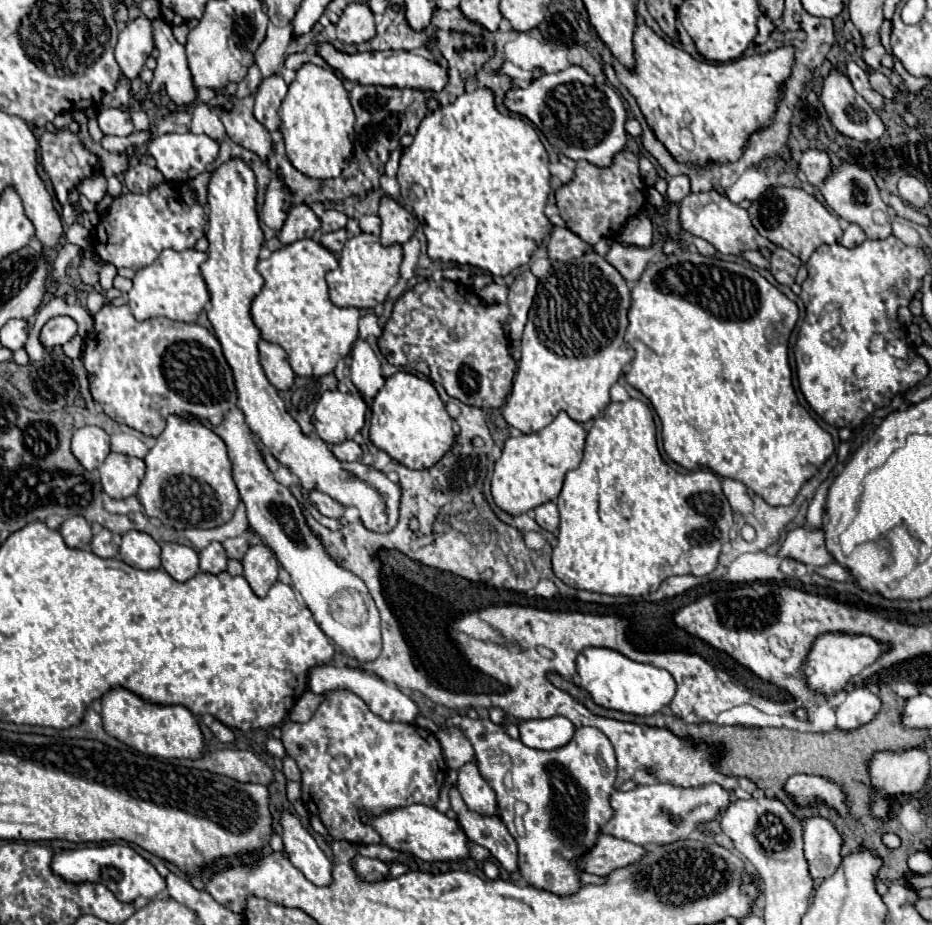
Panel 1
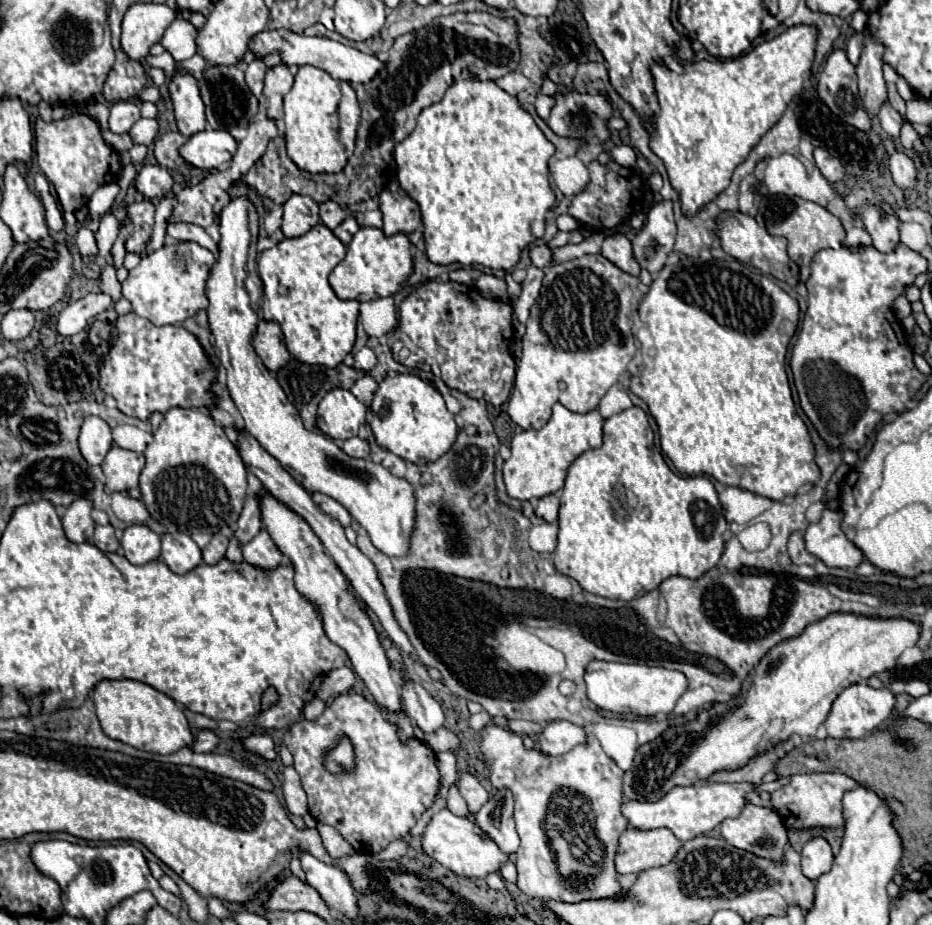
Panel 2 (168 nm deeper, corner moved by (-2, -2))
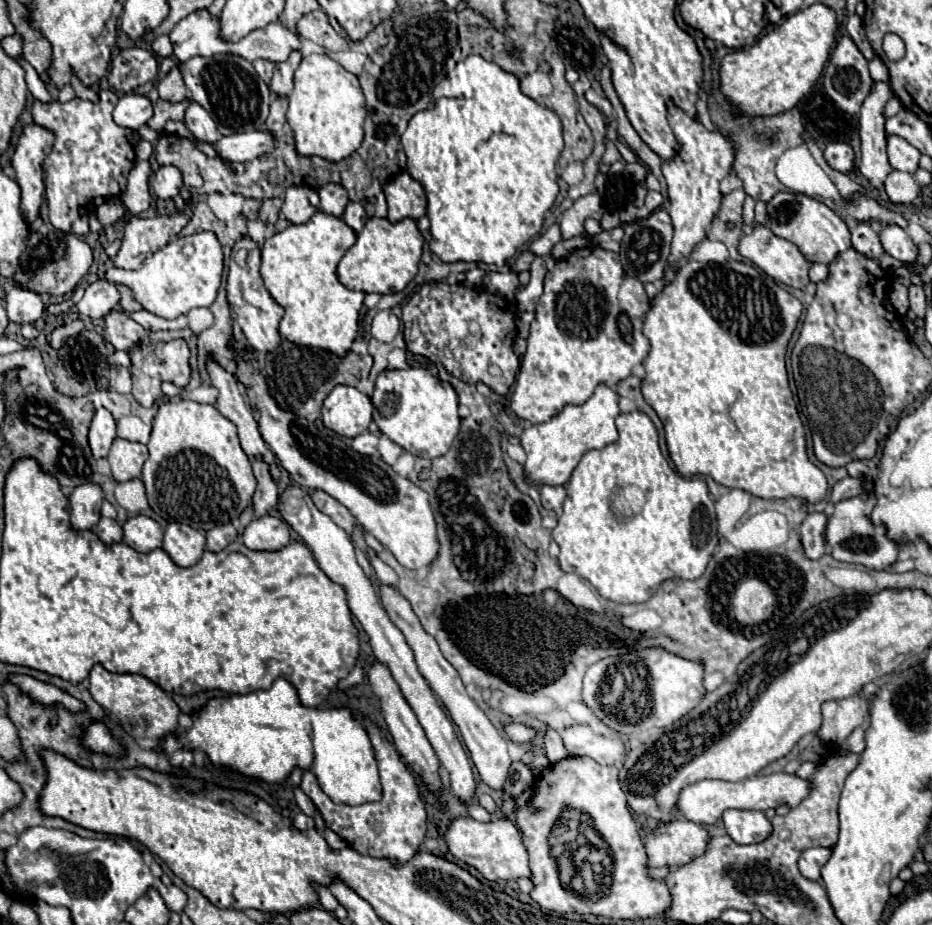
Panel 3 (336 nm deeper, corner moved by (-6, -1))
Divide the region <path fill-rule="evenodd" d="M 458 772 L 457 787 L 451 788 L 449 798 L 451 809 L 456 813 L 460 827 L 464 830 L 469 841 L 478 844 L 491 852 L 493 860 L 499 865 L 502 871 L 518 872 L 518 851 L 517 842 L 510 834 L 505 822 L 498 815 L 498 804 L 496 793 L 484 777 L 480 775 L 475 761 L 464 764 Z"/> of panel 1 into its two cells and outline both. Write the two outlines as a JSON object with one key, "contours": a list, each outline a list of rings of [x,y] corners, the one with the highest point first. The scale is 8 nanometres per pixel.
{"contours":[[[[468,762],[457,772],[457,792],[462,796],[466,807],[485,816],[496,814],[499,809],[496,793],[480,775],[477,763]]],[[[457,787],[449,792],[451,809],[456,813],[460,827],[469,841],[478,844],[491,852],[493,860],[502,871],[518,872],[517,842],[510,834],[505,822],[498,813],[490,816],[478,814],[466,807],[457,792]]]]}

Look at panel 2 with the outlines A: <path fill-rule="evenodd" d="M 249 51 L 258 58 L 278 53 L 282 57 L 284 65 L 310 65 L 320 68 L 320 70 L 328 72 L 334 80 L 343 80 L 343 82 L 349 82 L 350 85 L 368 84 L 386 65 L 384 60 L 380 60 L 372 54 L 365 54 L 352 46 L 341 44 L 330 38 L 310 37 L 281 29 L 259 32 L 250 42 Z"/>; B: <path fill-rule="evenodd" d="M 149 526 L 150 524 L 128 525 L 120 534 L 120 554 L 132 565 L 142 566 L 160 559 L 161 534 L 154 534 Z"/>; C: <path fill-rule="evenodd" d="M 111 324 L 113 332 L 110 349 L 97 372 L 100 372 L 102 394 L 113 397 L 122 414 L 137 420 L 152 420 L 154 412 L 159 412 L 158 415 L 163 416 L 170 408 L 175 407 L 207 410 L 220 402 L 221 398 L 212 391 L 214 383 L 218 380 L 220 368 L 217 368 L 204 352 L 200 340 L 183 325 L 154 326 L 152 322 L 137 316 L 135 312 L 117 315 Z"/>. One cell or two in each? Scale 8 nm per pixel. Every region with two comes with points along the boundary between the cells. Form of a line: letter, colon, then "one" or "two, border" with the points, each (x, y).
A: one
B: one
C: one

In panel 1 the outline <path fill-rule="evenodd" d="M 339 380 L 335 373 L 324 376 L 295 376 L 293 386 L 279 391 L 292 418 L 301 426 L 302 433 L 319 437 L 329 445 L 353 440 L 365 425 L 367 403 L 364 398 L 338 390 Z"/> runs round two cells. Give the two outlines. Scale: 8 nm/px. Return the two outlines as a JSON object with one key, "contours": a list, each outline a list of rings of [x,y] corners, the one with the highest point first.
{"contours":[[[[335,373],[324,376],[295,376],[293,386],[279,391],[292,418],[301,426],[302,433],[315,437],[313,417],[320,397],[327,390],[336,390],[339,380]]],[[[327,390],[315,407],[316,436],[329,445],[353,440],[365,425],[366,400],[350,392]]]]}

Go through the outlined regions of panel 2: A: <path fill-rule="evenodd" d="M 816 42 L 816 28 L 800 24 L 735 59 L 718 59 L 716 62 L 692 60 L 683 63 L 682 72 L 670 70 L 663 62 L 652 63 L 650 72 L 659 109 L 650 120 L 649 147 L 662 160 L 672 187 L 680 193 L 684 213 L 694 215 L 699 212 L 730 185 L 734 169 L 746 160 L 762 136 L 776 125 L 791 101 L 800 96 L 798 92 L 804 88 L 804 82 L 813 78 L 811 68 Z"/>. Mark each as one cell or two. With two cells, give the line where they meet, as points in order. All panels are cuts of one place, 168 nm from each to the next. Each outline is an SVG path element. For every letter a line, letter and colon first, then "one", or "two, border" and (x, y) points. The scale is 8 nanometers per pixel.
A: one

